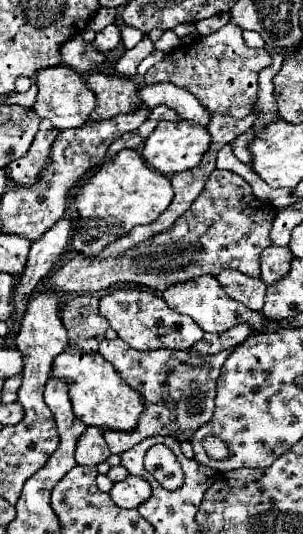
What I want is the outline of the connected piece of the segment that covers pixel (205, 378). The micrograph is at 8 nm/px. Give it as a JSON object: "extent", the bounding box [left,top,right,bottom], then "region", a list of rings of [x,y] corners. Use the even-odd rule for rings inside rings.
{"extent":[98,338,232,454],"region":[[[120,338],[102,340],[98,352],[104,360],[112,362],[114,368],[124,376],[124,380],[136,390],[144,400],[144,412],[138,420],[138,426],[132,432],[120,430],[102,430],[102,436],[112,454],[122,454],[130,446],[136,446],[148,436],[172,436],[178,442],[190,440],[194,432],[208,424],[214,414],[214,398],[216,398],[216,380],[220,376],[220,368],[226,356],[232,350],[214,354],[214,356],[196,356],[188,350],[156,350],[156,352],[138,352],[130,348]]]}

